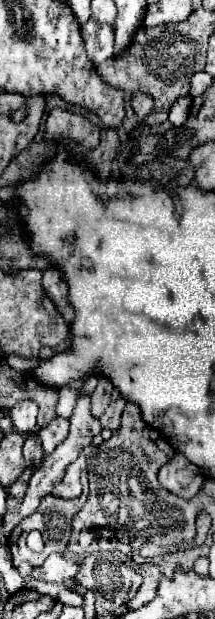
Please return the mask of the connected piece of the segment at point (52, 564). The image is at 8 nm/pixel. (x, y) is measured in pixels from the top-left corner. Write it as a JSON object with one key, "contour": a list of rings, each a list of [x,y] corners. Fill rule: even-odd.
{"contour":[[[50,554],[46,562],[38,568],[32,568],[30,576],[36,580],[46,580],[46,582],[64,582],[66,578],[74,578],[78,572],[80,562],[72,562],[62,558],[62,554]]]}

